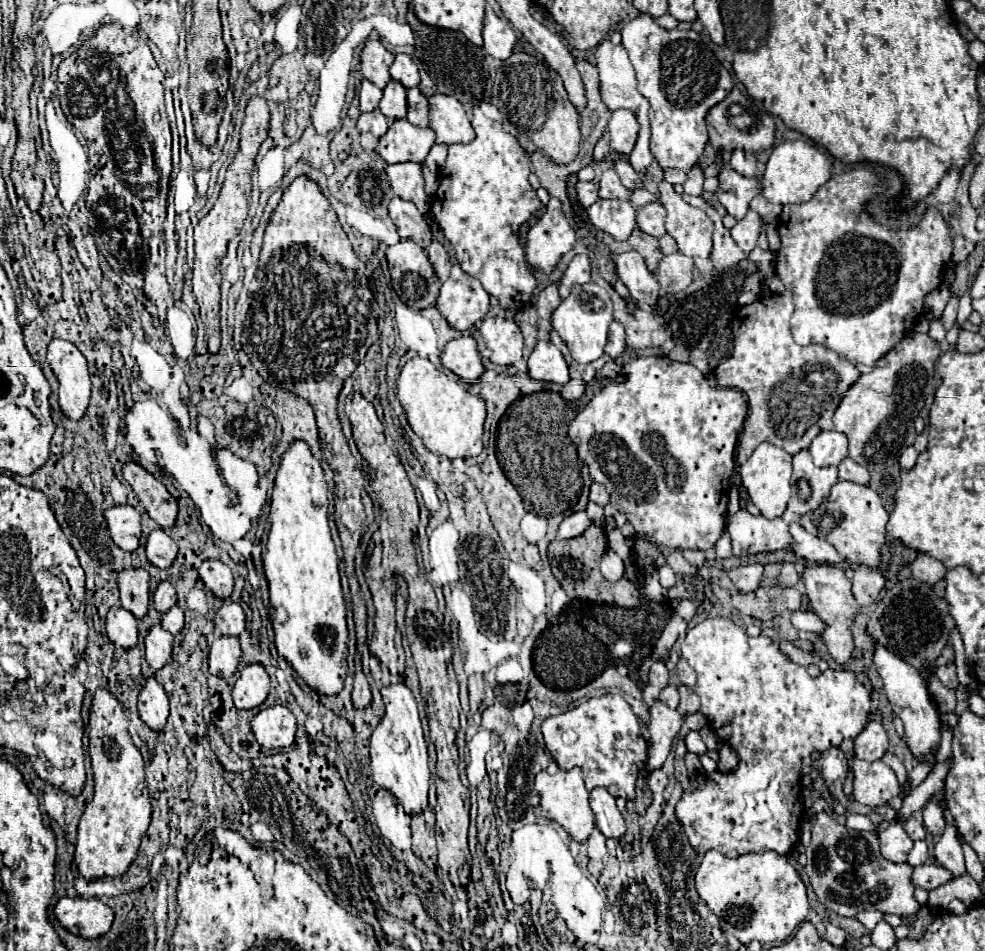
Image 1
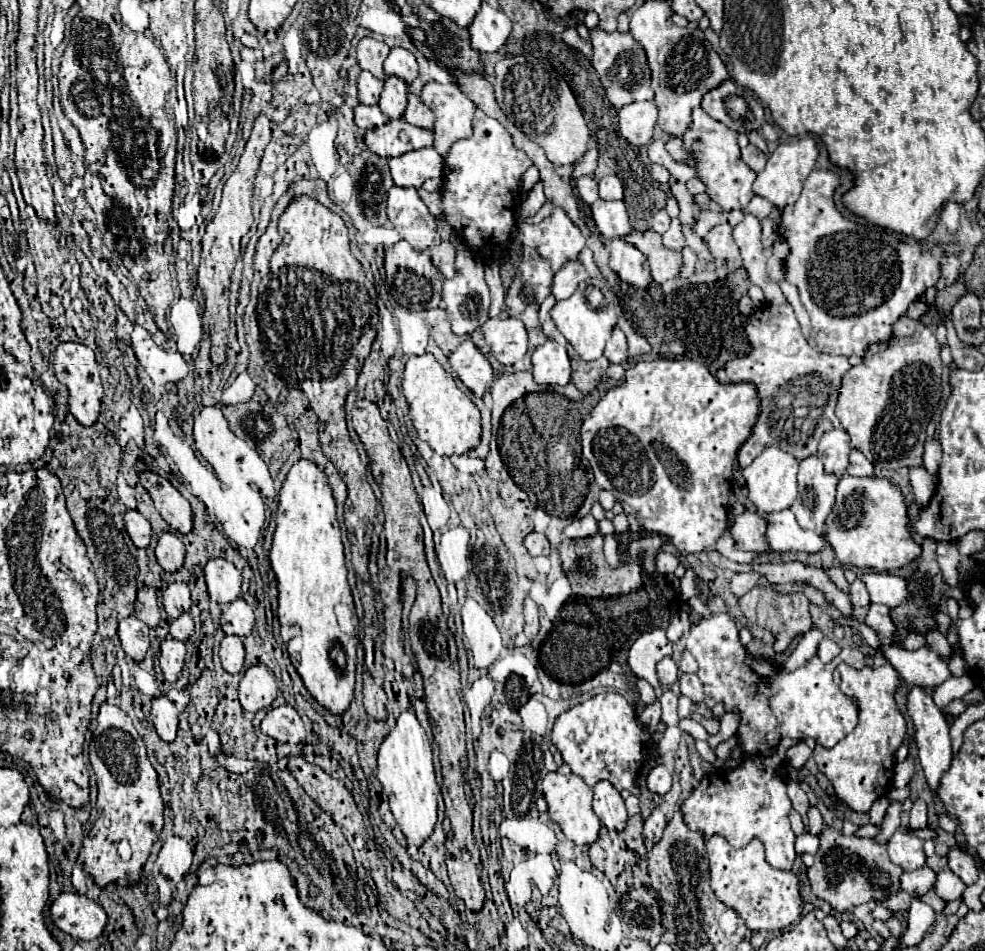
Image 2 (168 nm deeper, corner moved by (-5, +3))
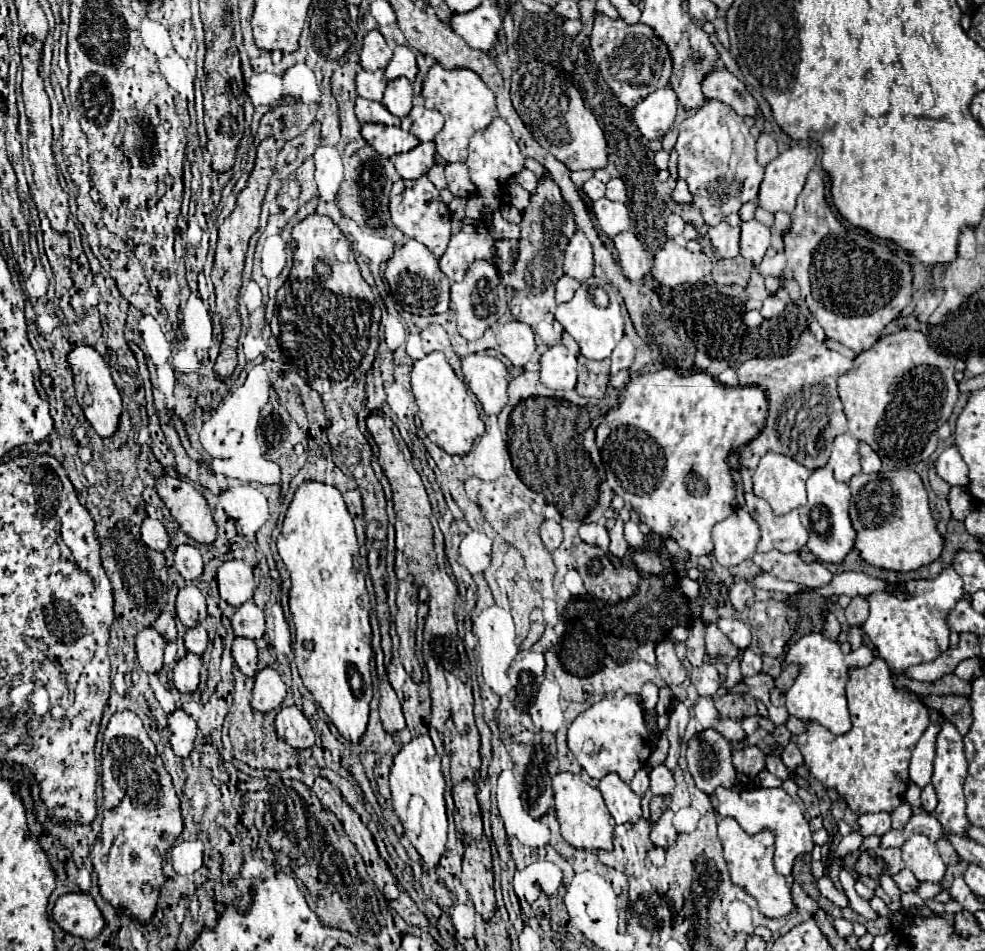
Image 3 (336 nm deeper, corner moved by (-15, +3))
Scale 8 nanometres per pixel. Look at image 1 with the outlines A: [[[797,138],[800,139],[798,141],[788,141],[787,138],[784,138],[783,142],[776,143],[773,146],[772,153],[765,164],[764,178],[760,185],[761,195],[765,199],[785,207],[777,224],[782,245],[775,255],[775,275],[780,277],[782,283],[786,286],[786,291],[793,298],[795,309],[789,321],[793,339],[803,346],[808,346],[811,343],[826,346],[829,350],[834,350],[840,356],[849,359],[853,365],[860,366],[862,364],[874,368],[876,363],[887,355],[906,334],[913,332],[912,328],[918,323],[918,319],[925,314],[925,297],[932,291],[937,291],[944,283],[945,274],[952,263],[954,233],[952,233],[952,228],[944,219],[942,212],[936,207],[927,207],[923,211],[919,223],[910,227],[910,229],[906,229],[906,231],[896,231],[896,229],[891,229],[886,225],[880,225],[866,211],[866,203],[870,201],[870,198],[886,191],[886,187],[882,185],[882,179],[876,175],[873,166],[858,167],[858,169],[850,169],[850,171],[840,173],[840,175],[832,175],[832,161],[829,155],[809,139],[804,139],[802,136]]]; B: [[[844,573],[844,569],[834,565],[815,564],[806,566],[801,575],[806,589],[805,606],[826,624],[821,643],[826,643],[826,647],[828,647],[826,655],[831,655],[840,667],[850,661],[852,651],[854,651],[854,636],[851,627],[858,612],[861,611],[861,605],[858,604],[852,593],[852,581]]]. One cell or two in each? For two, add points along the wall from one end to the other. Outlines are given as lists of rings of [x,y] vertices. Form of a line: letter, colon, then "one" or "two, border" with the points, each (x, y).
A: two, border (832, 175), (810, 198), (804, 202), (791, 203), (785, 207)
B: one

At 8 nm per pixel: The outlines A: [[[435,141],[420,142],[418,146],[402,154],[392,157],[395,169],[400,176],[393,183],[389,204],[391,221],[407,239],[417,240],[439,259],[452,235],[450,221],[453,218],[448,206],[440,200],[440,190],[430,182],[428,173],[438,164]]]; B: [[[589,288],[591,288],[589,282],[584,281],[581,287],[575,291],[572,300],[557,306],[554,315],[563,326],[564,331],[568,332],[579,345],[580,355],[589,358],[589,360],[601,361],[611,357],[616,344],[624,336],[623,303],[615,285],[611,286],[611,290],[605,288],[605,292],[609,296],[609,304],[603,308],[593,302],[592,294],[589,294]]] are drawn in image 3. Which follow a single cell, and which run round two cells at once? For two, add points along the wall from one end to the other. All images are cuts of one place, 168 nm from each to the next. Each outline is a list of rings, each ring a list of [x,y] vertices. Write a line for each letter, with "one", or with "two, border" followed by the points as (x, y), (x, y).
A: two, border (427, 175), (420, 175), (416, 179), (400, 179)
B: one

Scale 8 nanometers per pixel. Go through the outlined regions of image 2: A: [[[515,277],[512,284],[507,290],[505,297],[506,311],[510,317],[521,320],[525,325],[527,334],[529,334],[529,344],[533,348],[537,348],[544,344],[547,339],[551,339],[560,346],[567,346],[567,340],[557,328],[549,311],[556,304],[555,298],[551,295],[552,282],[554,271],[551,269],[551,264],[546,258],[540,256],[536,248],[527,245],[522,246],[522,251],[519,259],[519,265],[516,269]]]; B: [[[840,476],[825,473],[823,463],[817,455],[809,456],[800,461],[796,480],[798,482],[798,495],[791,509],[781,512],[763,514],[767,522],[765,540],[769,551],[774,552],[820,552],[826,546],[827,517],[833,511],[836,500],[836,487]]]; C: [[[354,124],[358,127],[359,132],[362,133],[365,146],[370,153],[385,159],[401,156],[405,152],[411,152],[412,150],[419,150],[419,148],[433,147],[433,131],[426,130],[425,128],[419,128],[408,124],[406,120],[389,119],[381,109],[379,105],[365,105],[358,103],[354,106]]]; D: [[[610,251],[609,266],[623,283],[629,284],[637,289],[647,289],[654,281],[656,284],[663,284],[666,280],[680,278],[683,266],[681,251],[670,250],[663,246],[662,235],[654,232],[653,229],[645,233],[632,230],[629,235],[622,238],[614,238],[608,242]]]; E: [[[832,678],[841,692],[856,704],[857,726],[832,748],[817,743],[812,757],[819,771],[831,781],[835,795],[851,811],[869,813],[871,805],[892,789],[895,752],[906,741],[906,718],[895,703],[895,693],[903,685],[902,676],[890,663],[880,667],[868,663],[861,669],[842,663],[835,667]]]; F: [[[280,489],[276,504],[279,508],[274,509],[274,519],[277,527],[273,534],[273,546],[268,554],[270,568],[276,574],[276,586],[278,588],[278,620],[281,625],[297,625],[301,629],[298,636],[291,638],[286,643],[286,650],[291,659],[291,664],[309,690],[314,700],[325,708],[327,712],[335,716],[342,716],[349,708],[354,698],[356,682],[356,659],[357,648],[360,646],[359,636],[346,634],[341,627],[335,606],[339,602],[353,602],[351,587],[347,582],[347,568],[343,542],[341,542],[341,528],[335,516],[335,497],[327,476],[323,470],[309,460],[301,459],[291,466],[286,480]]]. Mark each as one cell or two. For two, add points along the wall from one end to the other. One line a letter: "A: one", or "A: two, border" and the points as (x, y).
A: two, border (550, 295), (540, 304), (538, 310), (541, 329), (548, 338)
B: two, border (790, 509), (796, 521), (802, 527), (815, 531), (825, 539)
C: two, border (390, 121), (371, 127), (362, 133)
D: two, border (622, 239), (636, 247), (647, 259), (652, 280)
E: one
F: one

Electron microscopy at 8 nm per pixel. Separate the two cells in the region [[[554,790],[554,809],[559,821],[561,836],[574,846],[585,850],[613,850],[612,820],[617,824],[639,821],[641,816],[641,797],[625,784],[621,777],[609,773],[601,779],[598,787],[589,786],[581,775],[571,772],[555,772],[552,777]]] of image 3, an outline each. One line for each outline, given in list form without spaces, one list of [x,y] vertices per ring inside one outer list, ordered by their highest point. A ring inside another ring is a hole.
[[[555,772],[552,777],[554,809],[559,821],[561,836],[574,846],[585,850],[613,850],[612,817],[598,787],[589,786],[581,775],[571,772]]]
[[[607,774],[600,780],[598,790],[603,796],[612,820],[617,824],[635,823],[642,817],[642,798],[637,796],[619,775]]]

